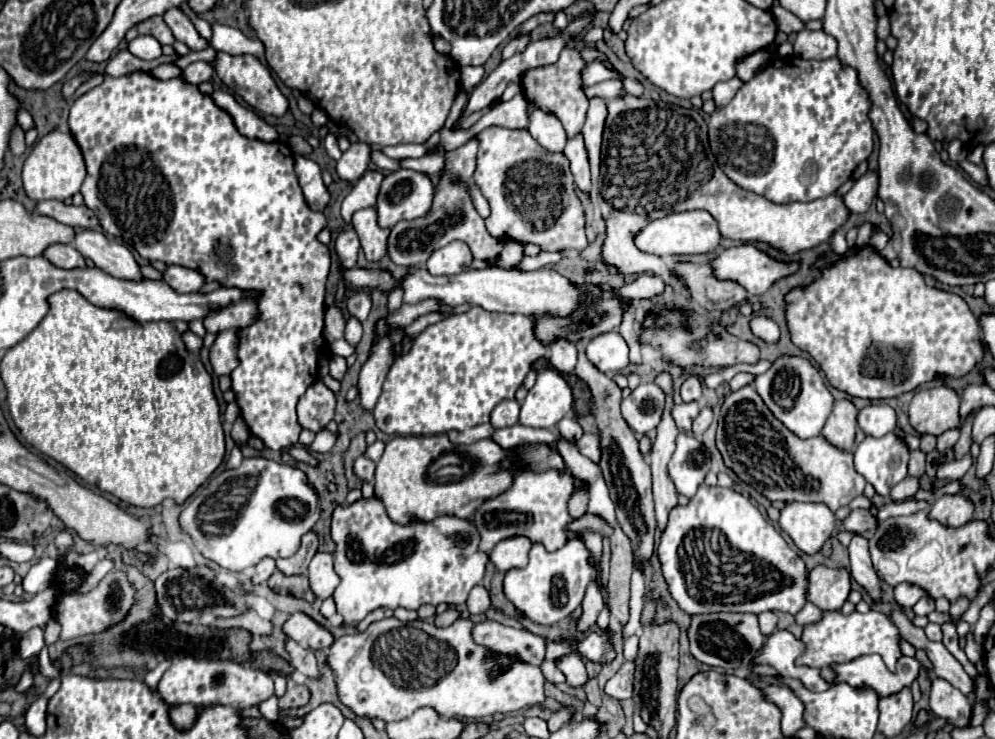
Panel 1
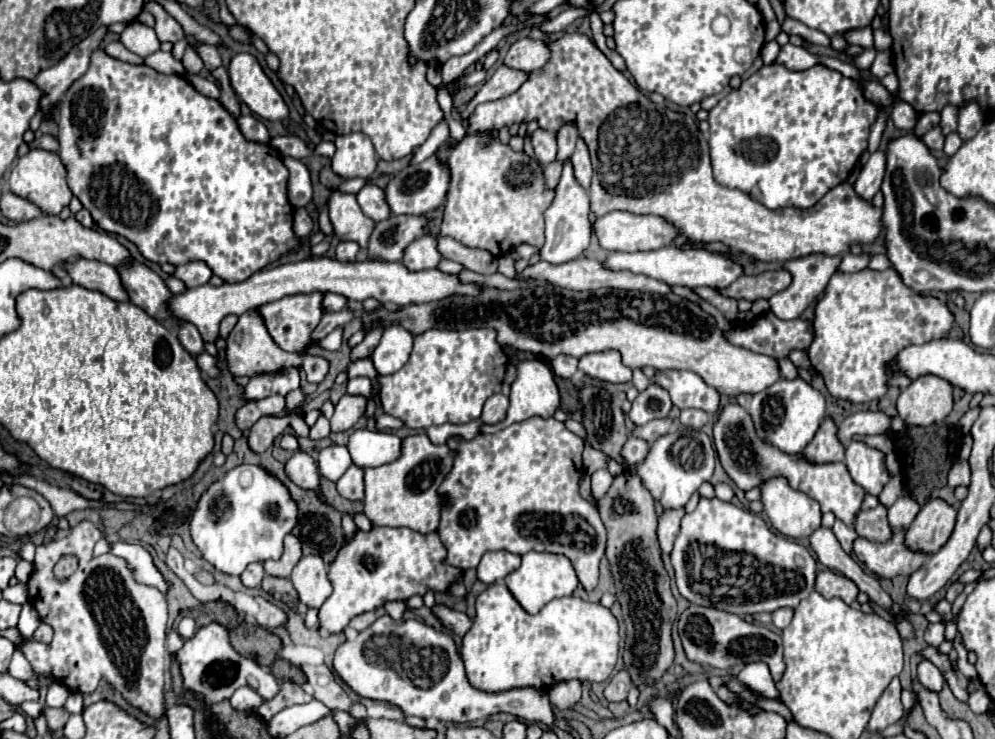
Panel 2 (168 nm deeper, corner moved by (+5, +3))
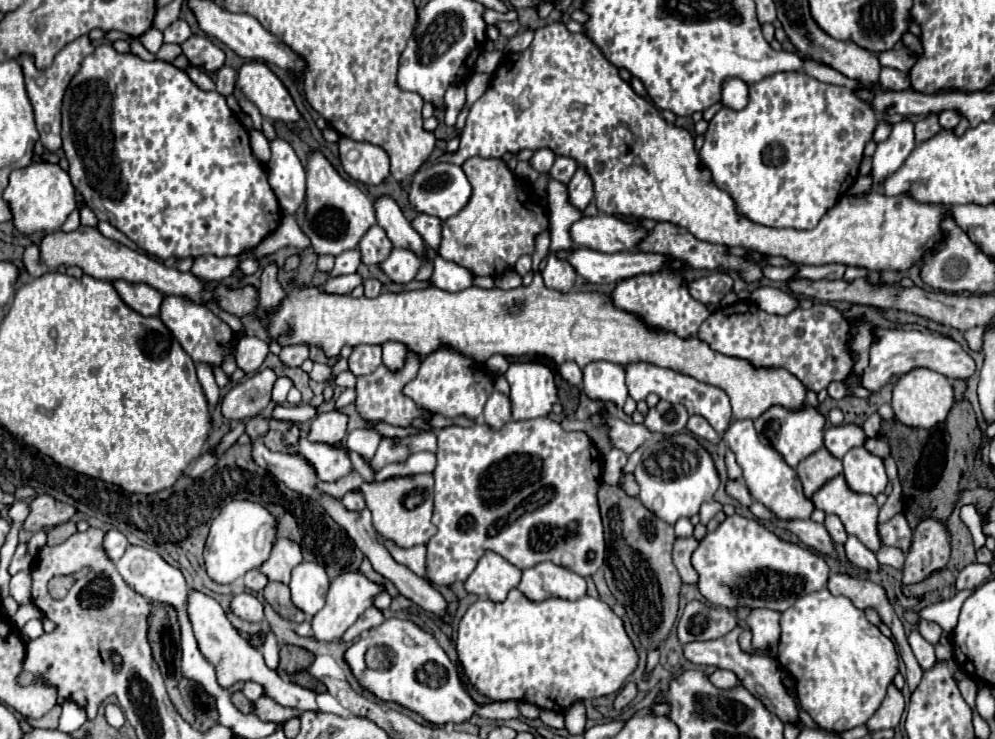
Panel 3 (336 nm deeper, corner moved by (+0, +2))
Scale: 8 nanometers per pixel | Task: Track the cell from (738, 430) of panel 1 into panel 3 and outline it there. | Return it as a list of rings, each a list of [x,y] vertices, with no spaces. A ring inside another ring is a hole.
[[[839,475],[827,481],[827,485],[819,489],[819,493],[815,493],[813,503],[817,509],[823,509],[825,513],[837,515],[843,521],[849,535],[855,535],[871,551],[879,551],[879,507],[875,503],[875,497],[851,493],[851,489],[847,489],[847,481],[843,481],[843,475]]]

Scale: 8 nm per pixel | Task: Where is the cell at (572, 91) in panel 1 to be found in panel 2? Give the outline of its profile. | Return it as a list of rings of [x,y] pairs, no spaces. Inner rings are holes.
[[[572,124],[570,126],[562,126],[556,138],[558,138],[558,156],[556,156],[556,160],[564,164],[572,156],[572,152],[574,152],[576,138],[578,138],[576,128]]]

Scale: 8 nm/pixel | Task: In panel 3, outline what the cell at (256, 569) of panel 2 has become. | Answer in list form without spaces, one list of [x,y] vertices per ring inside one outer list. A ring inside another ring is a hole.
[[[253,569],[253,571],[249,571],[247,575],[245,575],[245,587],[249,587],[251,591],[261,591],[261,589],[265,589],[265,585],[267,585],[267,577],[263,577],[263,573],[259,573],[259,569]]]

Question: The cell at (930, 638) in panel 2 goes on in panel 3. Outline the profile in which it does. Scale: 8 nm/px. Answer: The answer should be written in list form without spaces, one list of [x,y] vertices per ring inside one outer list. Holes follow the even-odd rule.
[[[919,621],[919,633],[931,643],[931,645],[937,645],[939,639],[941,639],[941,633],[943,629],[937,625],[937,623],[929,623],[929,621]]]

